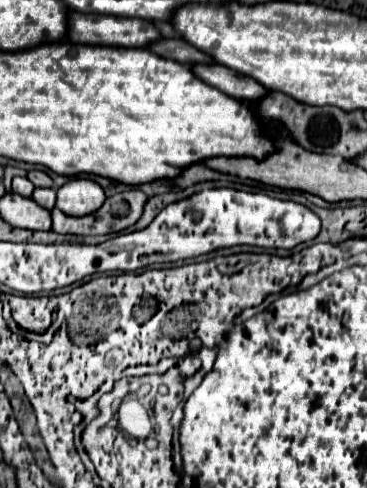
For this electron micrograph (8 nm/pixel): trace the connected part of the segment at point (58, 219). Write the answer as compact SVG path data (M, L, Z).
M131 189L107 197L99 211L85 217L71 217L55 207L51 211L51 219L53 219L51 229L57 233L75 233L75 235L117 233L131 227L141 217L145 201L147 195L143 191Z

